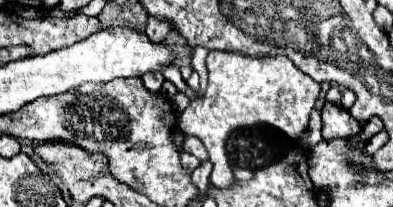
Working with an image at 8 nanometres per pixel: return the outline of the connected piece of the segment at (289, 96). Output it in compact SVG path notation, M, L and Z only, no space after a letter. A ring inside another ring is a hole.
M210 51L206 57L206 65L210 75L206 95L204 99L192 101L190 107L184 113L180 113L176 125L184 135L198 137L204 143L204 147L210 153L210 161L214 163L210 185L218 189L226 189L226 185L234 181L226 147L238 147L236 129L244 127L250 131L242 135L250 139L250 149L254 141L254 125L270 125L282 131L284 135L288 135L290 139L298 139L308 127L308 115L316 105L320 85L312 77L302 73L286 55L252 59L246 55L236 55L226 51Z

